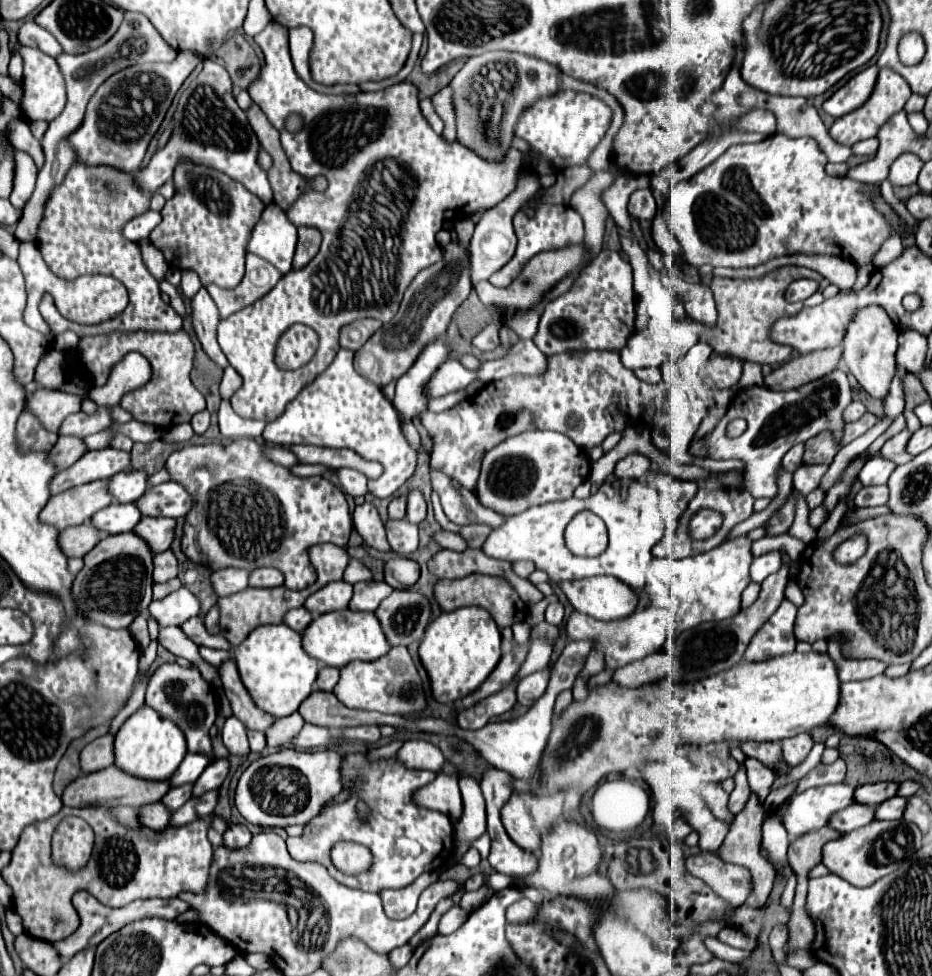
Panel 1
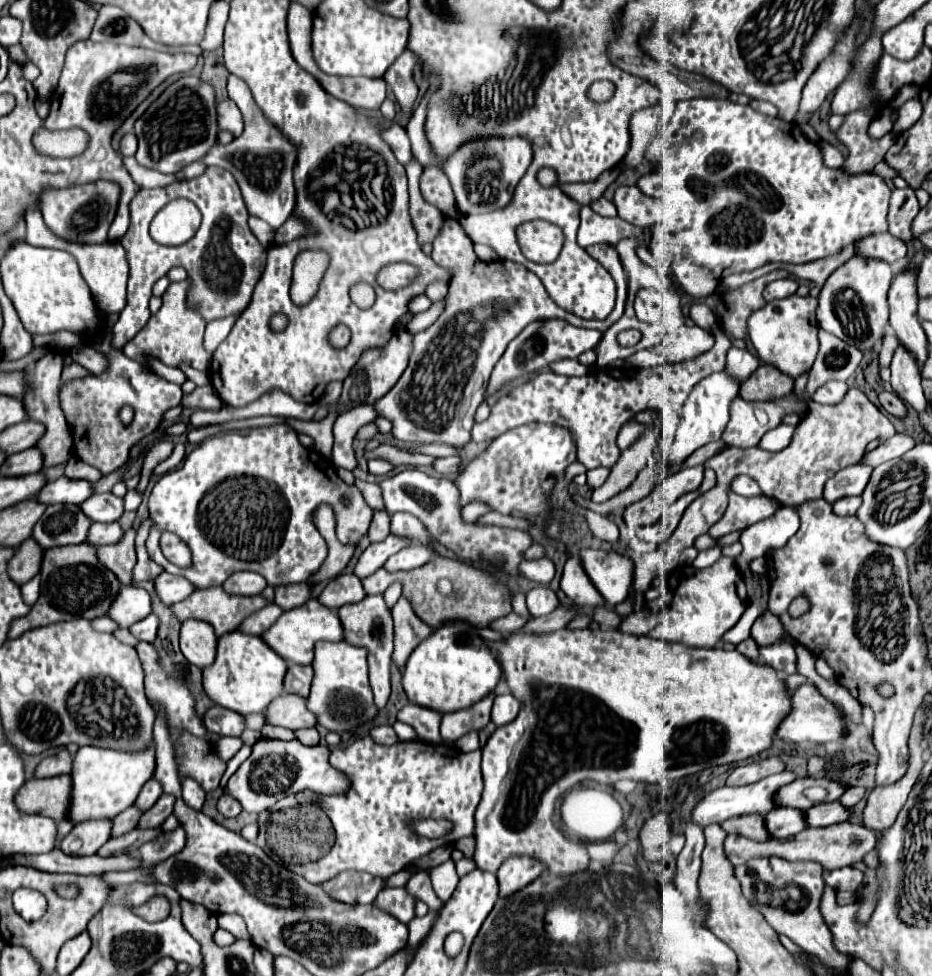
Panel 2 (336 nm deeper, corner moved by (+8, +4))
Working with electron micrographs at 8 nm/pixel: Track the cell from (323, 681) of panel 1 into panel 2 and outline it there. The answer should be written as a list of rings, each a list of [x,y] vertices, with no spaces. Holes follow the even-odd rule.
[[[289,663],[289,671],[285,675],[285,691],[297,693],[301,697],[309,697],[309,687],[313,681],[313,667]]]

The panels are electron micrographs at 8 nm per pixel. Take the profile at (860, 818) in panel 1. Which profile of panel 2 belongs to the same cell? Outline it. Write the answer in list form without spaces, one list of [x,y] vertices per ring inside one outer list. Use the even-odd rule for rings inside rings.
[[[777,807],[777,811],[765,815],[765,825],[769,827],[769,833],[775,839],[793,837],[799,831],[805,831],[809,827],[805,811],[793,807]]]

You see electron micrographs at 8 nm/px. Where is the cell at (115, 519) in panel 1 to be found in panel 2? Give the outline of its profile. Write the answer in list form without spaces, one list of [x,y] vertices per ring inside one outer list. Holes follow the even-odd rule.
[[[49,505],[33,529],[33,539],[37,539],[43,549],[77,545],[87,539],[91,525],[93,521],[79,505]]]

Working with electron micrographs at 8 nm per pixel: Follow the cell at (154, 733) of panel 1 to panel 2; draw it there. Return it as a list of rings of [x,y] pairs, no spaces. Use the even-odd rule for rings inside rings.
[[[155,743],[141,751],[115,751],[103,747],[79,747],[73,759],[73,811],[69,819],[79,823],[81,819],[115,817],[137,801],[141,787],[155,773]]]

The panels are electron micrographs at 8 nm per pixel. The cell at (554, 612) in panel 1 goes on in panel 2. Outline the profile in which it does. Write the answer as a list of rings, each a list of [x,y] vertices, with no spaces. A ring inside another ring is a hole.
[[[535,587],[527,591],[527,609],[531,617],[549,615],[551,611],[557,609],[557,605],[559,605],[559,599],[549,587]]]

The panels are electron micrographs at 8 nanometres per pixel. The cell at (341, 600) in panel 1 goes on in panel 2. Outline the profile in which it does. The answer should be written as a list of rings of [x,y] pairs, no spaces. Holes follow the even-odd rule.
[[[309,583],[275,587],[275,603],[277,603],[283,611],[301,607],[301,605],[305,605],[309,599],[311,599],[311,585],[309,585]]]

